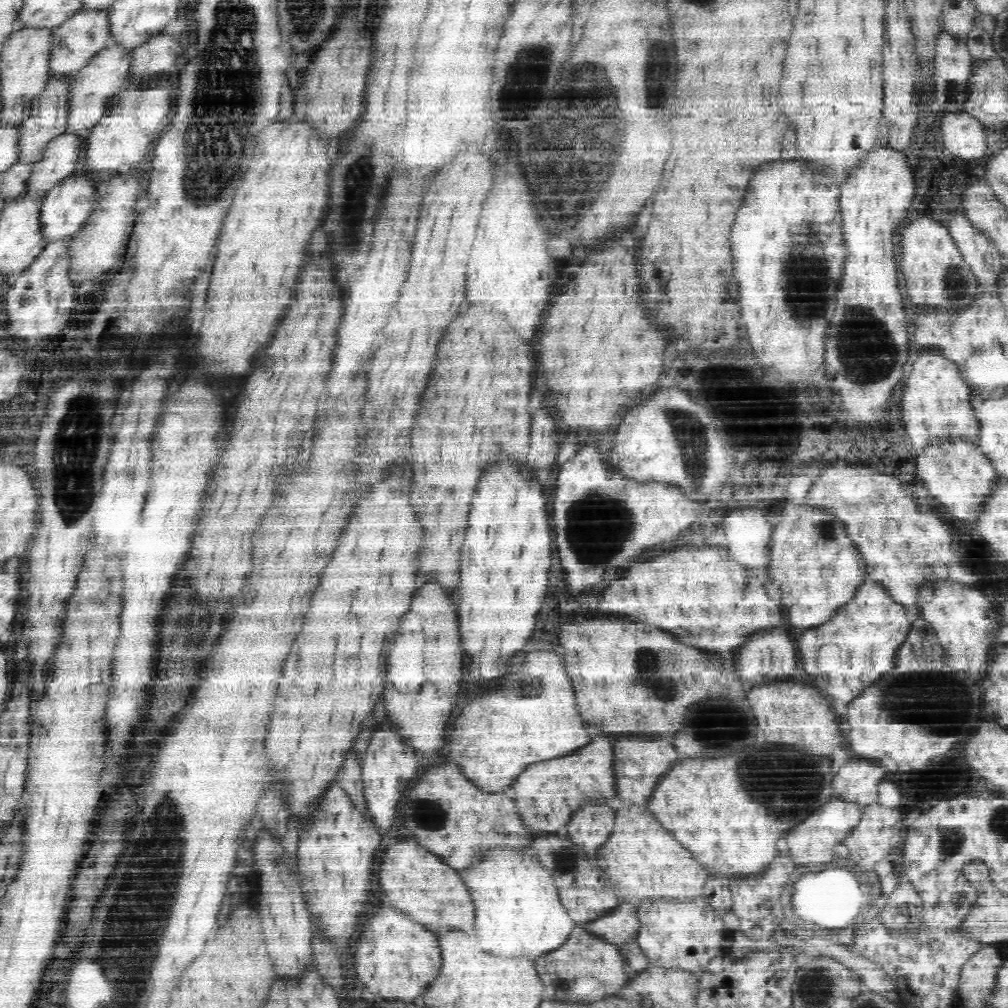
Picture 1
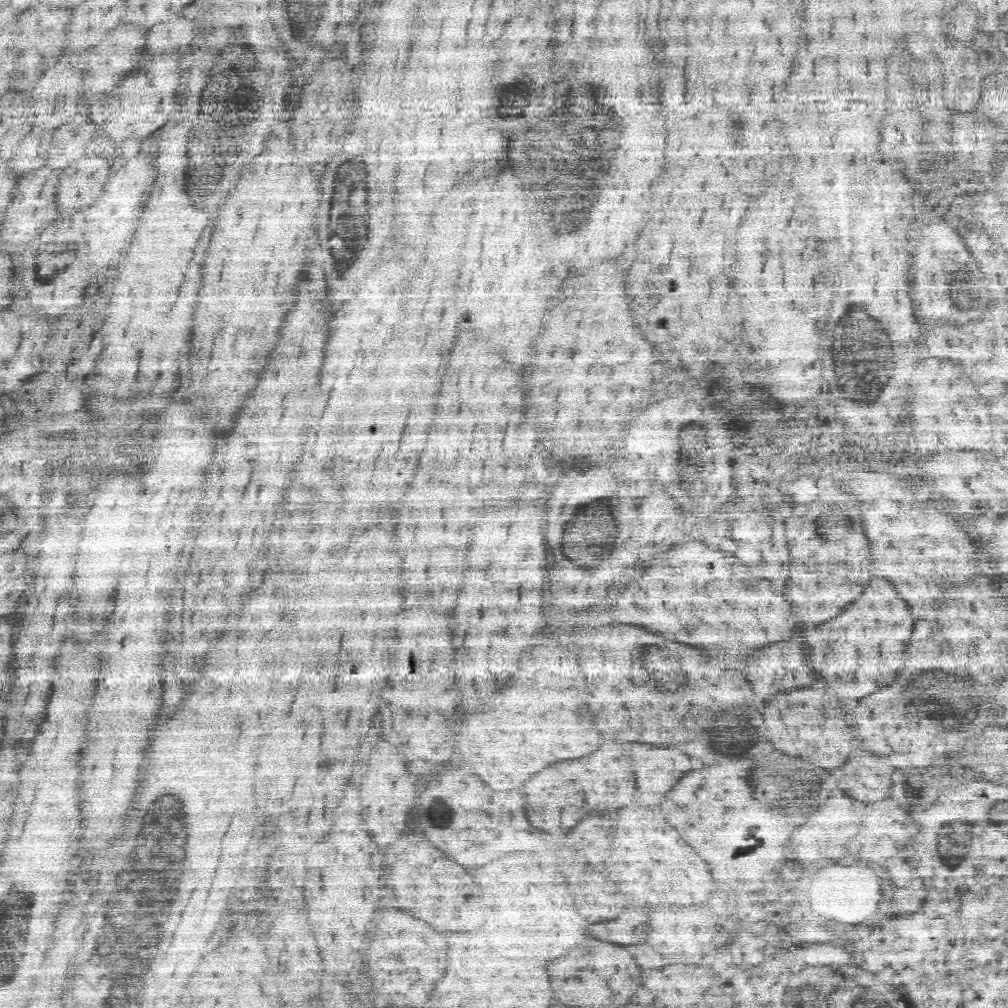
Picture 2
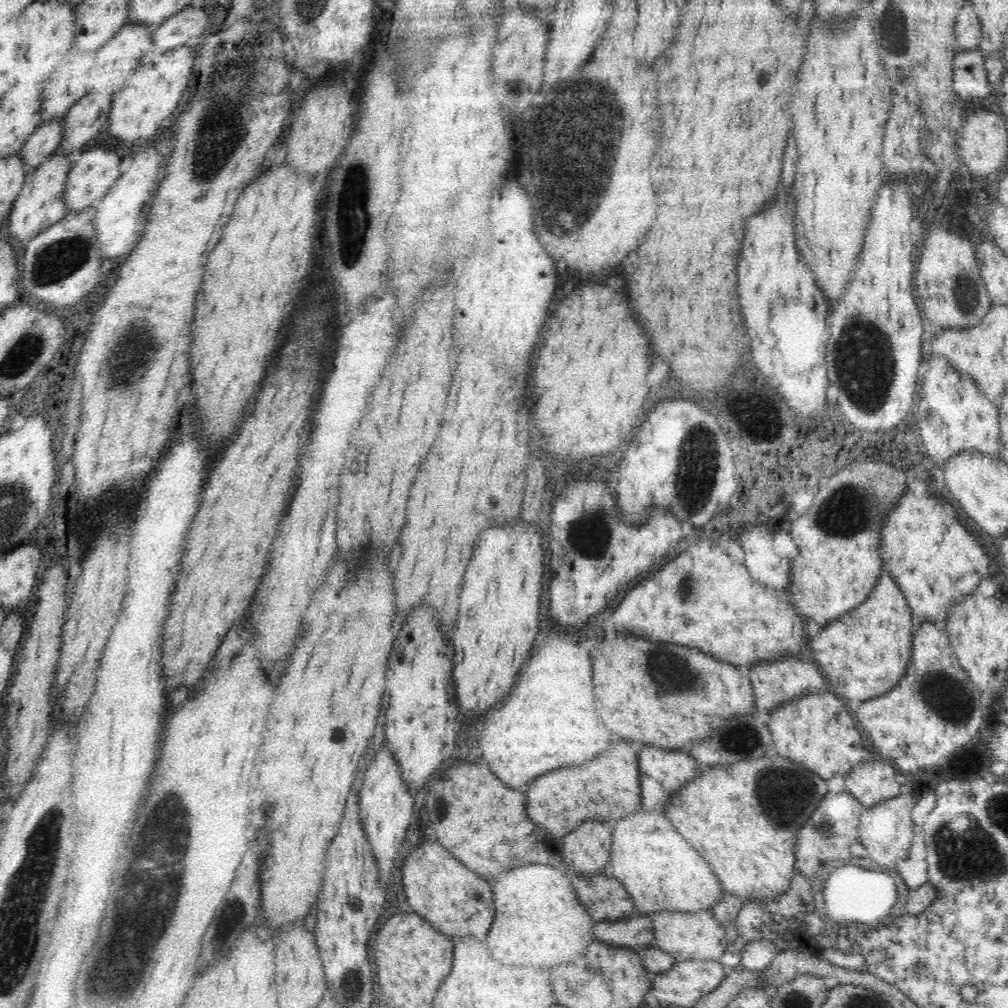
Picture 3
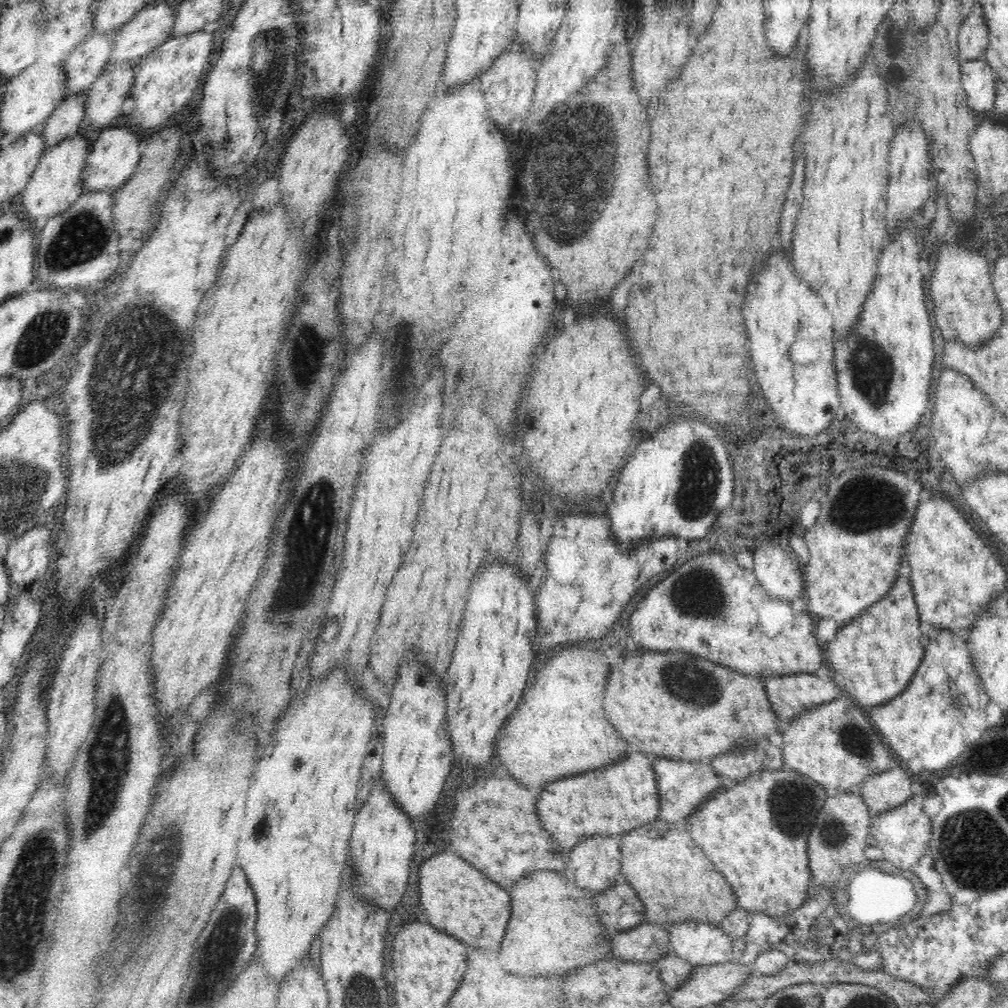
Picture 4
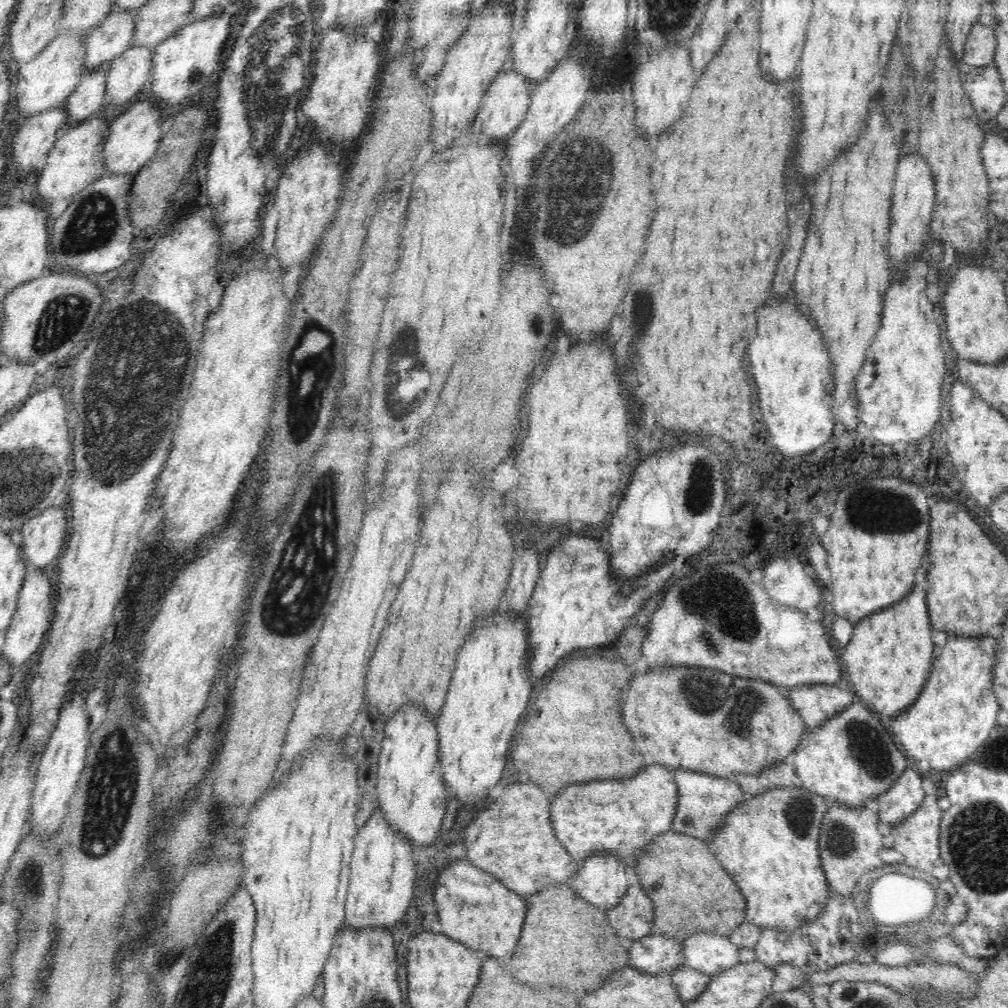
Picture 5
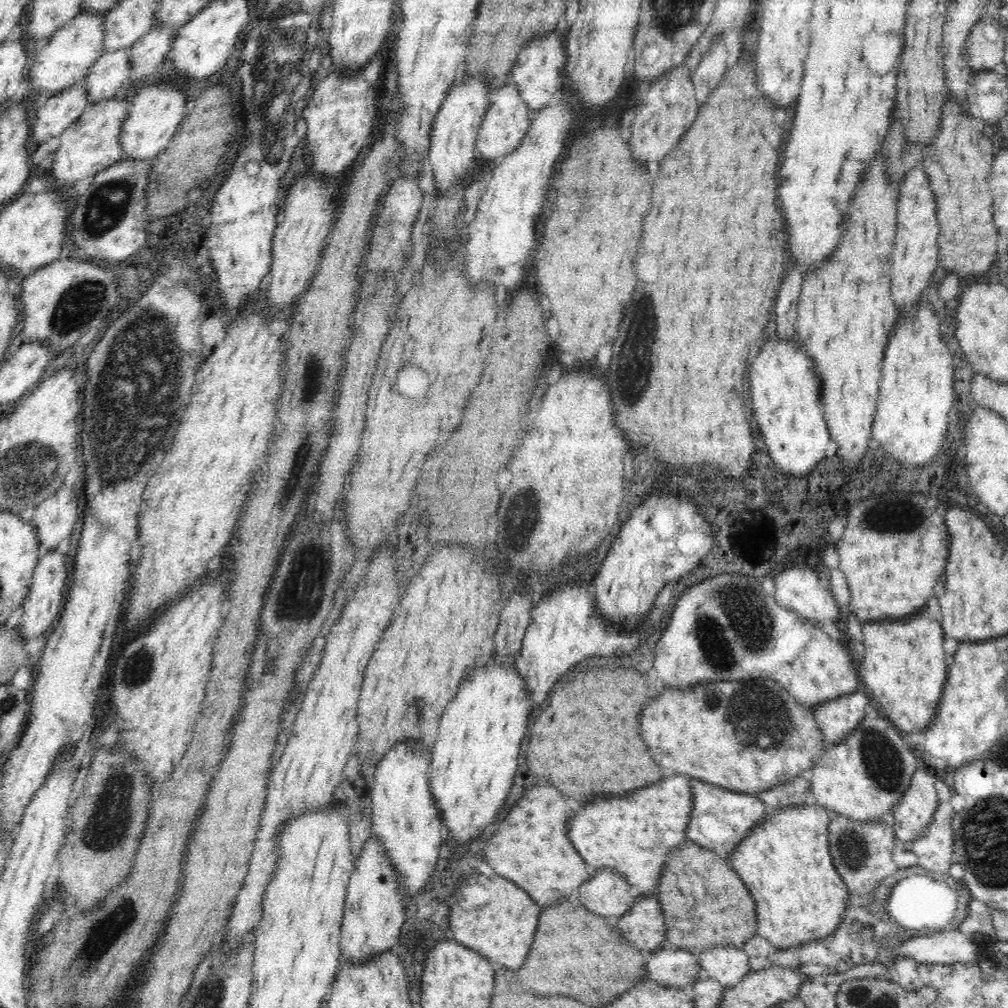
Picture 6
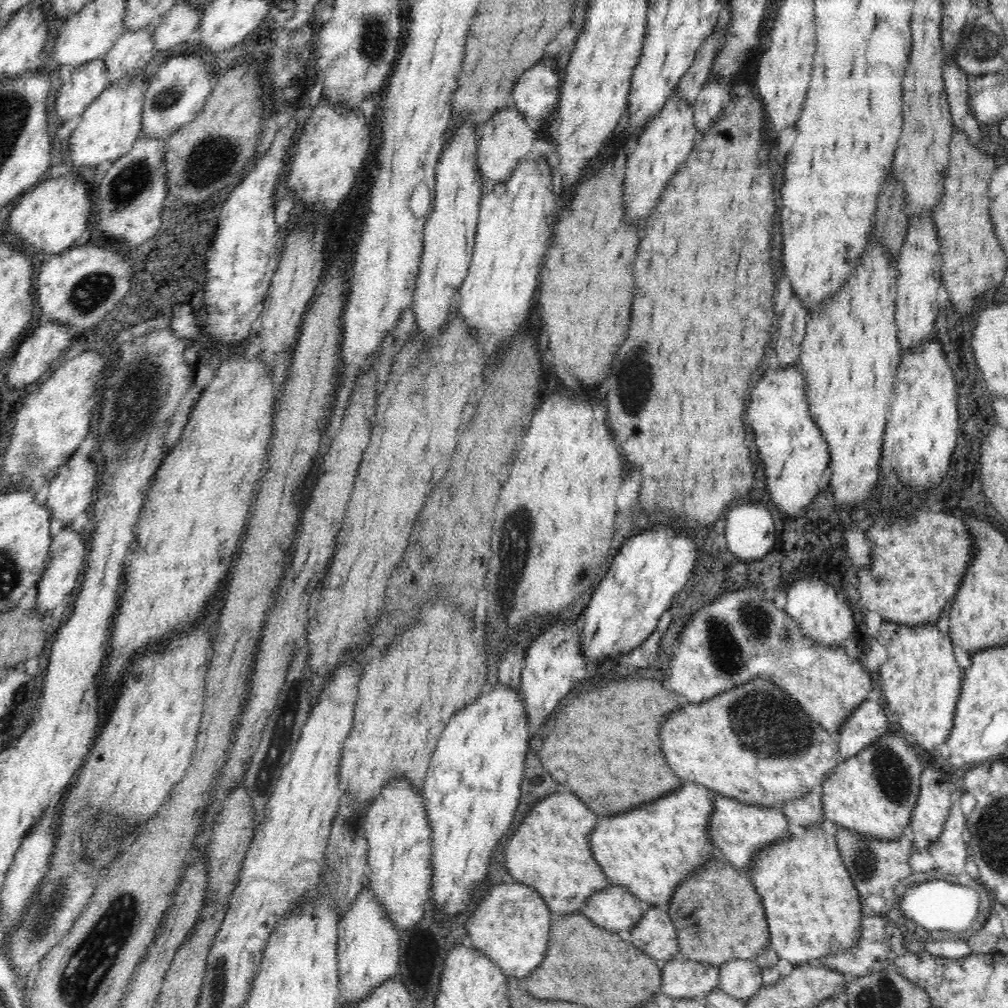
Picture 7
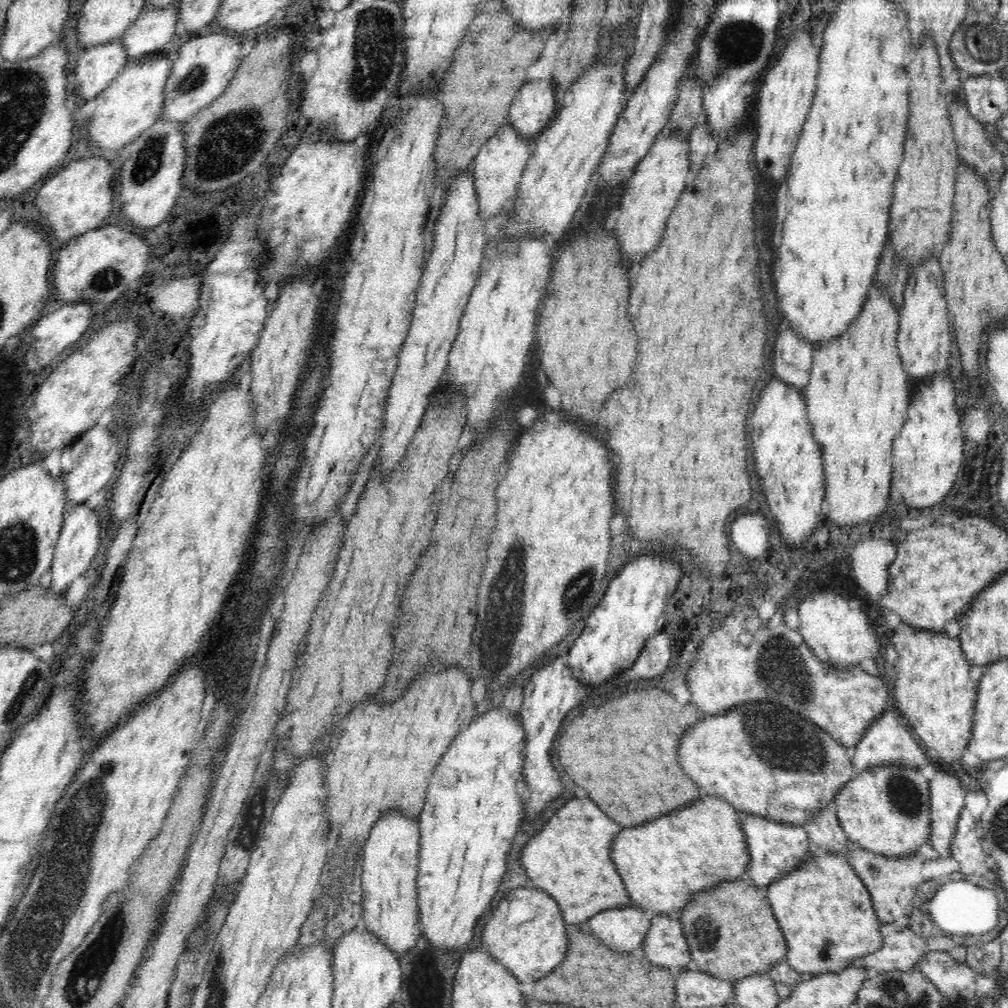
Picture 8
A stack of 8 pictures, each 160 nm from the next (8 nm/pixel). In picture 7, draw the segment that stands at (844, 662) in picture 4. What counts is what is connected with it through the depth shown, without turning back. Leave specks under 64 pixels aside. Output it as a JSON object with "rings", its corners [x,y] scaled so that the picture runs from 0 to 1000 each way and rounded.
{"rings":[[[879,617],[869,635],[881,645],[881,653],[868,668],[869,681],[879,700],[891,710],[891,718],[921,746],[938,738],[943,727],[954,683],[955,664],[946,648],[943,631],[930,620],[911,621]]]}

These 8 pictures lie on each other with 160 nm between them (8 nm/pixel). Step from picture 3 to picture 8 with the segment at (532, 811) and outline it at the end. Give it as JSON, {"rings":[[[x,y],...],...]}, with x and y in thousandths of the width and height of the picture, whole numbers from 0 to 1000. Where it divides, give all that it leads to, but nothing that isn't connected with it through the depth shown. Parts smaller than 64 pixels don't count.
{"rings":[[[697,788],[688,798],[669,804],[667,808],[615,824],[607,834],[606,852],[629,897],[646,907],[663,908],[677,903],[688,887],[704,882],[716,874],[741,871],[744,848],[734,809],[735,806],[716,792]]]}

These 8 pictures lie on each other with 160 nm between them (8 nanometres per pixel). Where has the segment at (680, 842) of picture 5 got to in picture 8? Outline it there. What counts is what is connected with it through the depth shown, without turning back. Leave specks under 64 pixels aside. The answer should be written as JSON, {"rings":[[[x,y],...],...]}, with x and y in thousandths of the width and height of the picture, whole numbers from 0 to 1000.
{"rings":[[[741,871],[716,874],[688,887],[673,906],[686,952],[710,970],[730,974],[742,967],[760,966],[766,957],[780,951],[780,932],[761,893],[760,882],[750,880]]]}

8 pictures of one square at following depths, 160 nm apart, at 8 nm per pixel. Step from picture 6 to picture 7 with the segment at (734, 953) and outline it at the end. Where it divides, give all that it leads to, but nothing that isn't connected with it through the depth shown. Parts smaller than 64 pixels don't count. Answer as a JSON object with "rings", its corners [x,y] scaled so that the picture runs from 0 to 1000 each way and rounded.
{"rings":[[[724,951],[712,961],[713,979],[738,996],[757,977],[755,959],[747,951]]]}

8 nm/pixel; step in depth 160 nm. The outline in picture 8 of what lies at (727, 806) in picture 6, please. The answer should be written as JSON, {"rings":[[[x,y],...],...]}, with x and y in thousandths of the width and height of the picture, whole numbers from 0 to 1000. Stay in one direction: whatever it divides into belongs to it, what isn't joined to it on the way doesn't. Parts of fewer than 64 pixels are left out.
{"rings":[[[737,807],[734,809],[734,816],[744,848],[740,869],[750,880],[760,882],[766,874],[786,865],[798,853],[809,850],[808,840],[803,835],[801,825],[794,819]]]}

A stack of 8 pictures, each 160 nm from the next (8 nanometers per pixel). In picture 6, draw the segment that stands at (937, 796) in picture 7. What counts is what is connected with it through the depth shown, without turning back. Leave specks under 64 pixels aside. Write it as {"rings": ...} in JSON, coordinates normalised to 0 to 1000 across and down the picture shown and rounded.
{"rings":[[[910,762],[905,769],[905,776],[901,779],[901,786],[897,788],[897,792],[893,792],[893,796],[889,798],[889,802],[885,804],[887,810],[888,831],[895,833],[898,837],[901,837],[909,830],[914,830],[915,826],[920,824],[923,820],[923,815],[929,808],[929,802],[931,802],[931,792],[927,785],[929,784],[929,772],[923,768],[919,762]]]}

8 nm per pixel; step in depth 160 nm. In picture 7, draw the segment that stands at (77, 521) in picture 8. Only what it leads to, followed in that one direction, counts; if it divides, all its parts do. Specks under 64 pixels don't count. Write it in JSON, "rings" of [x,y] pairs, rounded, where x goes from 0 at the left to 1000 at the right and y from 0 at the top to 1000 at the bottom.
{"rings":[[[69,522],[62,524],[59,529],[53,532],[44,567],[37,578],[37,594],[34,601],[37,607],[44,609],[44,611],[52,610],[53,605],[58,603],[70,587],[73,587],[77,569],[81,563],[85,563],[86,551],[83,541],[80,529],[71,527]]]}

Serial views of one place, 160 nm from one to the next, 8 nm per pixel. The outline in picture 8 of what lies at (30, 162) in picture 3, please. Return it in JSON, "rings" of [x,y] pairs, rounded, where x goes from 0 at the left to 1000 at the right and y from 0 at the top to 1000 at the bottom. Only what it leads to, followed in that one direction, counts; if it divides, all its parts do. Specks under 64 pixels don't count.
{"rings":[[[178,5],[141,12],[119,37],[127,59],[139,58],[161,50],[174,34]]]}

